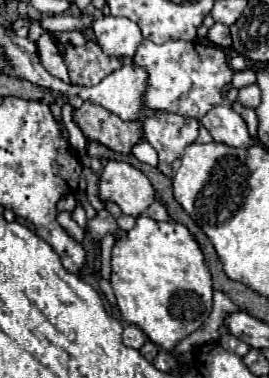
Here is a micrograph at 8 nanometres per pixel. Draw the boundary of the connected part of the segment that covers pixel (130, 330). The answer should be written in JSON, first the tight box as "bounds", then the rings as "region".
{"bounds":[122,325,146,349],"region":[[[126,325],[124,333],[122,333],[122,339],[124,339],[124,345],[132,347],[132,349],[140,349],[144,345],[144,341],[146,341],[144,333],[136,325]]]}

